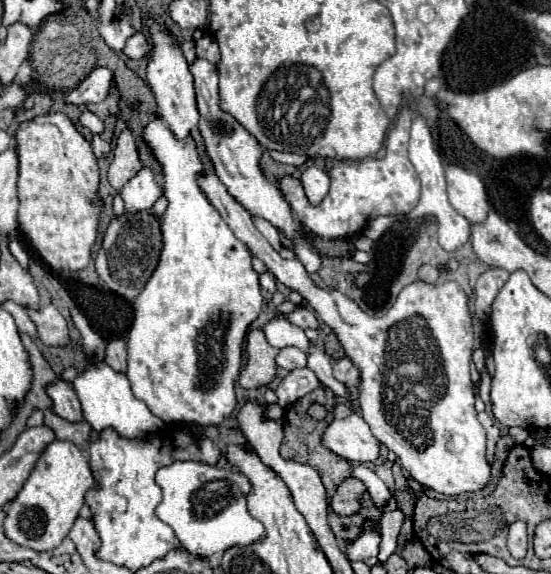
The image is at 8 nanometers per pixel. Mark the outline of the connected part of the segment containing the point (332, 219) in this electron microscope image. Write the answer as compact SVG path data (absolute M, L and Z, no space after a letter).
M402 108L394 128L388 132L386 138L386 158L366 158L358 160L354 164L340 162L340 160L328 160L330 164L330 192L318 206L310 206L310 202L304 196L302 184L296 178L284 178L280 188L292 206L292 212L300 224L304 224L308 230L318 234L320 238L354 238L362 228L386 214L406 214L418 204L420 198L420 180L414 172L414 166L408 160L408 134L412 124L412 110Z

